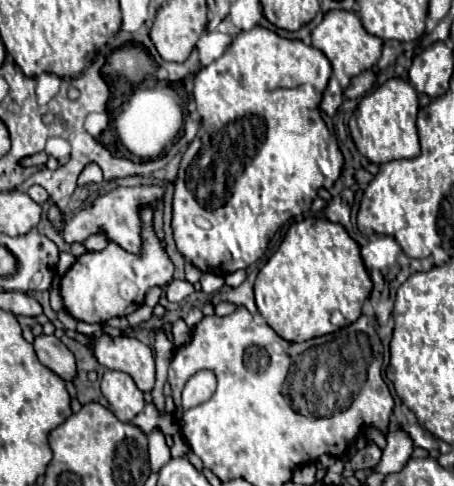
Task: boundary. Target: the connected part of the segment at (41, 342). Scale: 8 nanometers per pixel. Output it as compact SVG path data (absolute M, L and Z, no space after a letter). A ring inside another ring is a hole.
M39 336L33 342L35 352L43 366L47 366L53 374L57 374L65 382L73 382L77 378L77 362L71 350L55 336Z

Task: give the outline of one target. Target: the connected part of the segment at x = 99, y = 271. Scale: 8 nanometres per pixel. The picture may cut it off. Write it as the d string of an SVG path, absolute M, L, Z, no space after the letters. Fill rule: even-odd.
M143 210L141 220L145 220L145 252L141 256L133 256L123 248L117 248L117 244L109 242L103 252L89 252L77 258L77 264L73 264L73 268L63 276L63 304L75 320L103 324L115 316L129 316L143 304L149 288L163 288L173 280L173 264L153 232L153 212Z

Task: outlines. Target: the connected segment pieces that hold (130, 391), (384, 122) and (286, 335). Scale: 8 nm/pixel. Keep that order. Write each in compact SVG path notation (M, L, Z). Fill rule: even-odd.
M107 370L101 378L101 392L121 422L131 422L145 408L143 392L125 372Z
M391 78L385 84L377 86L371 94L367 94L367 98L359 102L359 108L349 120L349 130L359 154L363 154L373 164L417 158L421 154L415 124L417 110L417 92L409 82L401 78Z
M303 218L291 224L279 250L257 274L257 308L265 322L287 342L305 342L333 332L329 318L339 310L347 324L361 316L373 282L363 266L359 244L341 224Z

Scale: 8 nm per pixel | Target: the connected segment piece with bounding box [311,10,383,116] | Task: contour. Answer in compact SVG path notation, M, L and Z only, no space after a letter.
M331 10L323 16L323 22L311 32L311 40L313 46L319 48L331 62L333 66L333 76L329 80L329 86L325 90L323 102L321 102L321 110L329 116L335 116L337 108L343 104L345 100L345 90L351 82L351 78L359 76L363 70L369 70L377 64L377 60L381 58L381 48L383 48L383 40L365 32L361 20L347 10Z

